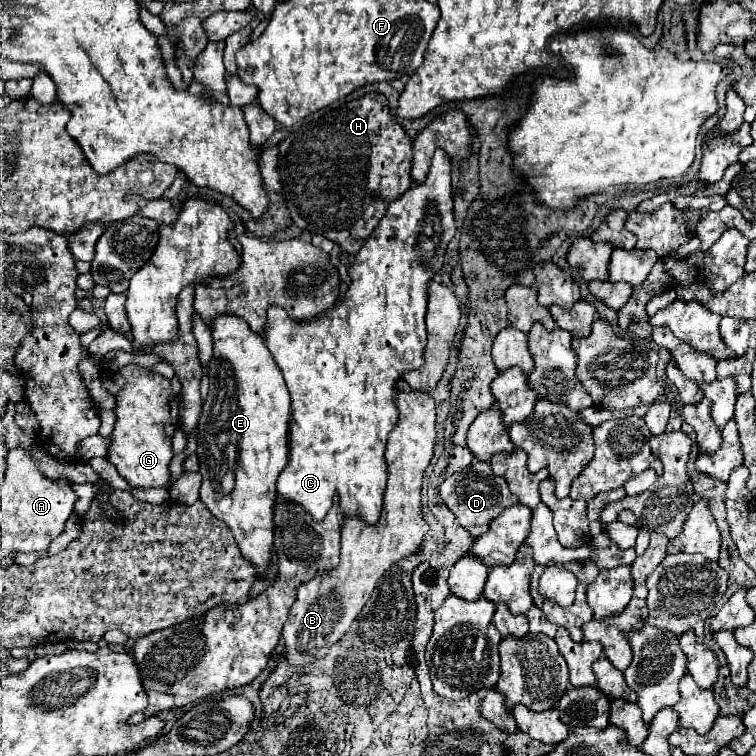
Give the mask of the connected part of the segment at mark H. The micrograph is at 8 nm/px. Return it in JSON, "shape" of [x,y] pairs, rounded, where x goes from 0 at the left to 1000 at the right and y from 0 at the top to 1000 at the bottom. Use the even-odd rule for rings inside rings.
{"shape":[[[491,122],[467,135],[451,135],[440,143],[422,146],[406,153],[369,190],[369,228],[374,243],[374,265],[385,280],[390,299],[425,310],[451,325],[454,333],[470,339],[488,310],[512,280],[515,267],[533,259],[544,249],[544,183],[517,156],[515,135],[507,124]]]}

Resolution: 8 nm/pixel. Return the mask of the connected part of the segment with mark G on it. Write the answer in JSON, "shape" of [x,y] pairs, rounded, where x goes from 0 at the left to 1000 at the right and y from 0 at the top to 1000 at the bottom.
{"shape":[[[168,484],[147,503],[136,497],[136,511],[155,526],[155,561],[147,577],[149,587],[144,593],[147,614],[152,614],[155,624],[171,638],[173,646],[221,646],[226,640],[226,579],[237,566],[234,524],[226,516],[226,505],[194,487]]]}

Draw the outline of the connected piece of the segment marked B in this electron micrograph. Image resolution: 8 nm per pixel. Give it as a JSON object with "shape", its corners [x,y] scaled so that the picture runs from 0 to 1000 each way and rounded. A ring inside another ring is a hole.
{"shape":[[[528,519],[525,540],[528,558],[517,569],[509,595],[515,638],[504,685],[496,696],[485,696],[472,685],[456,685],[451,701],[448,749],[438,759],[414,765],[393,780],[393,794],[385,802],[382,817],[374,828],[377,876],[382,881],[401,881],[433,868],[435,857],[456,841],[467,820],[491,791],[499,767],[520,746],[552,730],[567,701],[567,693],[557,677],[557,638],[575,593],[575,532],[565,519]]]}

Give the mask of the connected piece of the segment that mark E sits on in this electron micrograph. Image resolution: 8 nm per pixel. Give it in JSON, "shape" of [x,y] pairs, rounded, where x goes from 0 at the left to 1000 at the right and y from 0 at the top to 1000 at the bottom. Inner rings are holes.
{"shape":[[[306,415],[287,418],[282,426],[282,474],[276,476],[276,505],[276,524],[263,553],[261,606],[263,624],[269,630],[266,664],[279,675],[282,683],[303,696],[316,730],[337,749],[340,765],[351,765],[361,728],[361,672],[366,659],[366,632],[374,624],[374,616],[380,616],[382,606],[382,519],[364,476],[353,463],[351,447],[345,442],[337,442],[327,431],[327,426]],[[300,624],[311,627],[311,643],[306,651],[298,651],[292,646],[292,635]]]}

